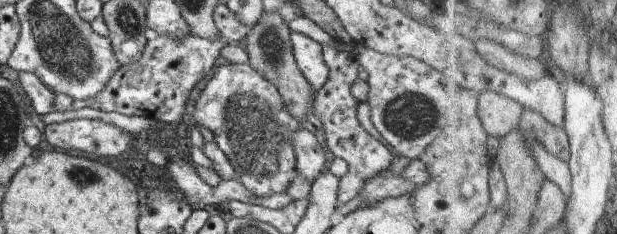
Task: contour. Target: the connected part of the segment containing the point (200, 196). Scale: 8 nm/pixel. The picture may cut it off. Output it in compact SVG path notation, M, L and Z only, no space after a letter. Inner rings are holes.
M169 160L165 166L169 171L169 179L175 188L182 193L191 207L218 207L220 203L236 199L245 203L265 206L278 210L293 202L287 193L277 193L267 197L253 195L245 189L240 180L235 177L221 180L218 185L209 186L203 182L195 171L195 167L187 160Z

